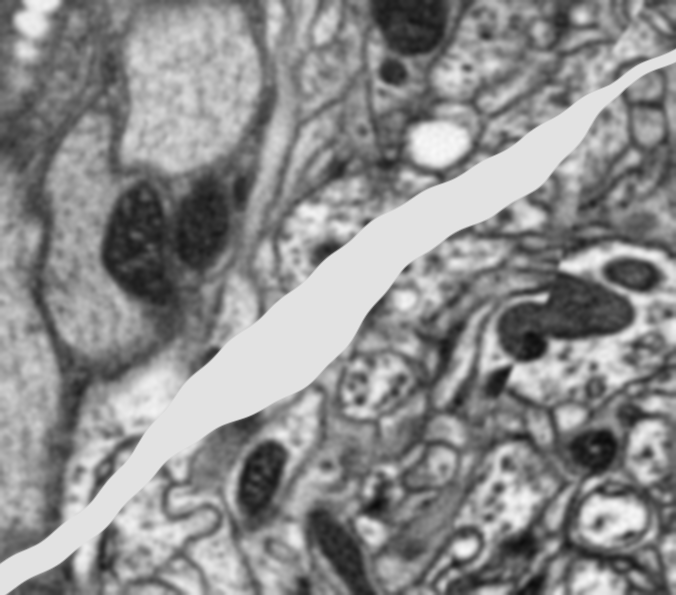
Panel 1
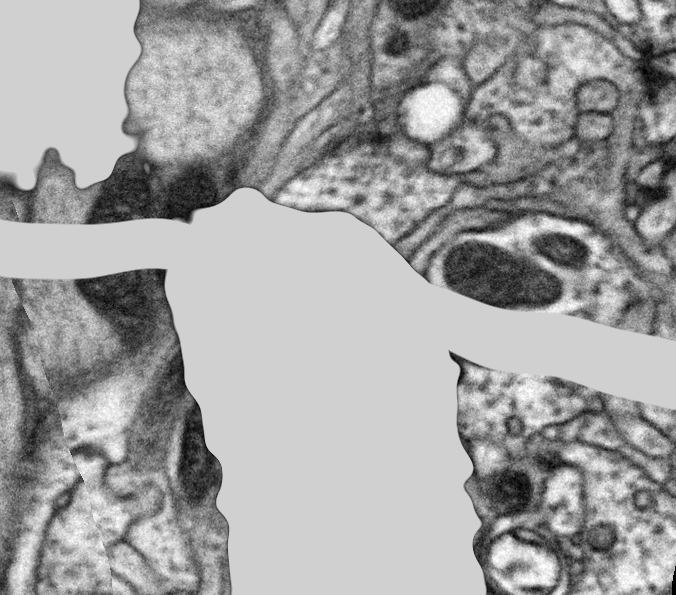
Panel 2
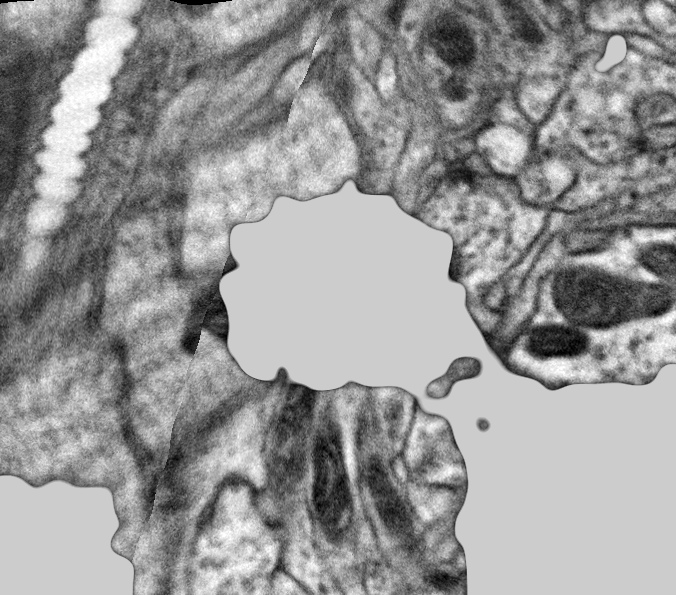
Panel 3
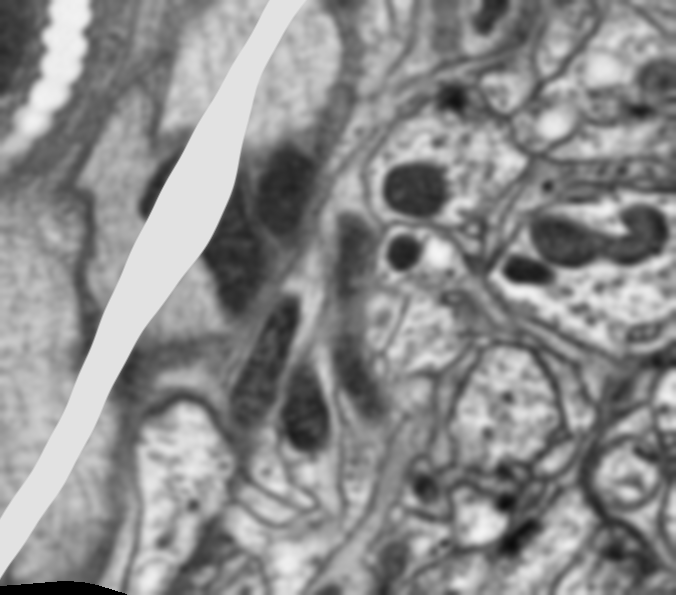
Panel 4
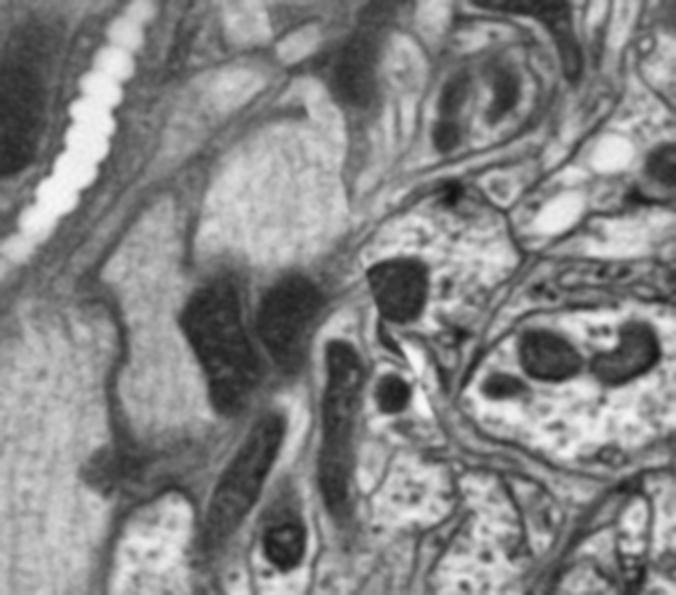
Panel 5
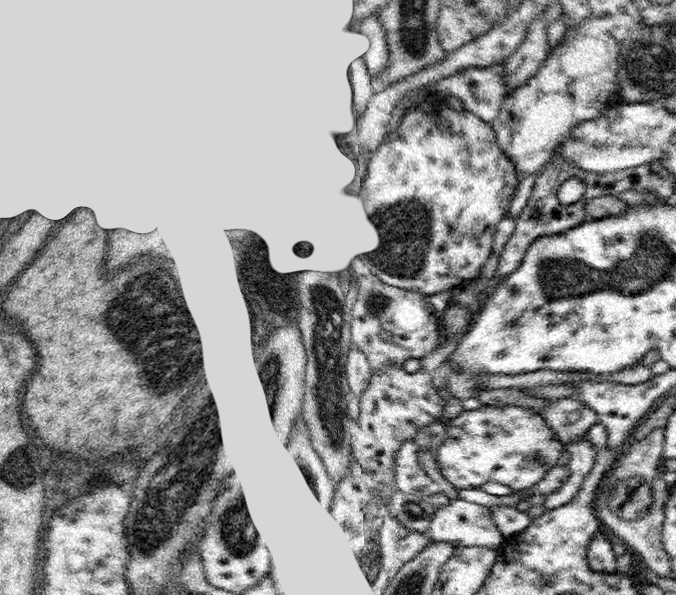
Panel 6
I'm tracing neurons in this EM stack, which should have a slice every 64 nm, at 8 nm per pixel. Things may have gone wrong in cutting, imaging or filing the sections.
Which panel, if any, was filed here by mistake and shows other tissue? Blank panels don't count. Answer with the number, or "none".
none

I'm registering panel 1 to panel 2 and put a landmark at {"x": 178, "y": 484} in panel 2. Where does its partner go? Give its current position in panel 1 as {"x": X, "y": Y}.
{"x": 235, "y": 510}

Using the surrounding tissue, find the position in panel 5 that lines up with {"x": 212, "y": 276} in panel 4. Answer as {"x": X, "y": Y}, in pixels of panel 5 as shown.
{"x": 203, "y": 368}

